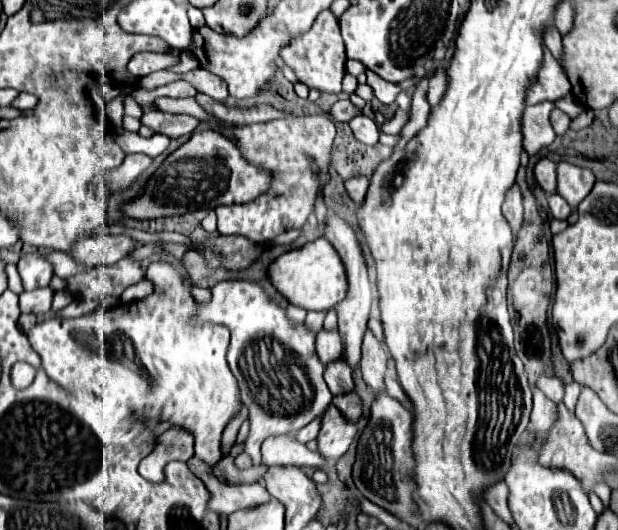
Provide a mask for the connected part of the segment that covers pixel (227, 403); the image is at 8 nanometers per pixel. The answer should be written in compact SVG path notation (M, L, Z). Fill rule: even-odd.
M152 261L146 269L146 279L154 285L152 295L134 303L124 303L122 307L100 307L94 313L76 319L50 317L36 323L36 327L26 333L28 341L42 357L42 367L48 377L66 391L92 389L92 393L96 393L94 389L100 389L102 381L134 381L134 395L128 401L132 415L144 421L170 421L170 425L192 431L194 455L214 467L218 461L222 431L242 405L238 381L226 363L230 331L224 325L190 323L190 319L194 319L194 311L198 311L198 305L190 293L190 287L184 283L182 273L172 263Z

